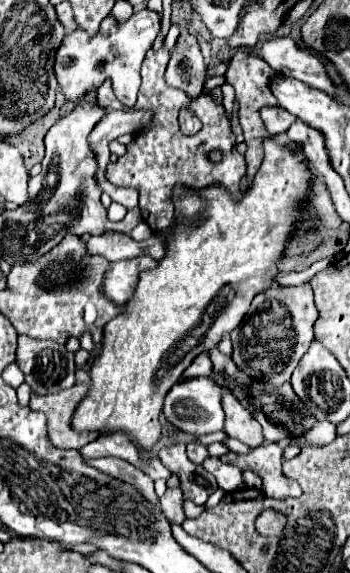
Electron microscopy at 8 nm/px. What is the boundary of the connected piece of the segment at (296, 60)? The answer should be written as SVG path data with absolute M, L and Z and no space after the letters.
M269 38L261 44L261 58L285 76L297 78L313 88L333 94L333 82L327 78L325 68L317 54L299 48L291 38Z

